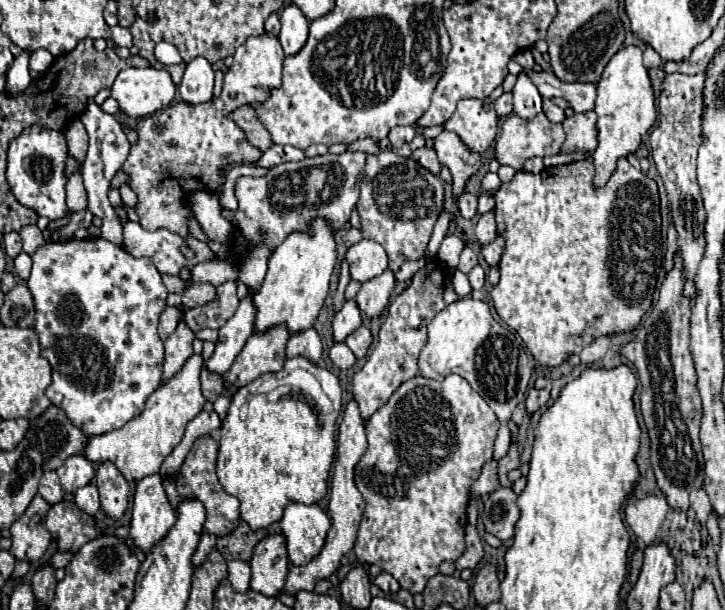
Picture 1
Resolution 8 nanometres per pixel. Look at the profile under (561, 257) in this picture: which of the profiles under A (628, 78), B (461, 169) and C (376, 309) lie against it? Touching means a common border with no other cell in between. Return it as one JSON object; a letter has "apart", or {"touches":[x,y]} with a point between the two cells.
{"A":{"touches":[610,174]},"B":"apart","C":"apart"}

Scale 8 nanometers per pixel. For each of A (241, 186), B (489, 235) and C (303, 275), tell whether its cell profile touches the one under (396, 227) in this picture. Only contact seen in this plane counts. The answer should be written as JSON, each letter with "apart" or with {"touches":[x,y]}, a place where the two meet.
{"A":{"touches":[360,181]},"B":"apart","C":"apart"}

